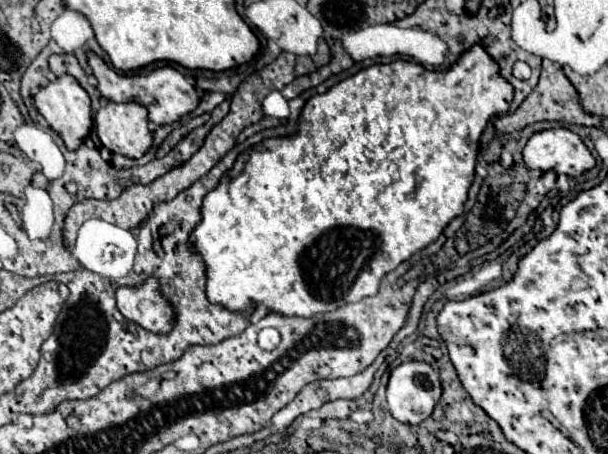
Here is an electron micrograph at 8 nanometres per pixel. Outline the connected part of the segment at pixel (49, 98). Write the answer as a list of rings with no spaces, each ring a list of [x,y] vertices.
[[[62,75],[54,81],[50,81],[46,87],[42,87],[36,95],[36,109],[40,111],[40,115],[46,119],[48,127],[52,131],[56,131],[64,145],[74,151],[78,149],[78,145],[84,141],[84,137],[90,133],[92,127],[92,111],[90,111],[90,97],[88,93],[80,87],[80,83],[72,77],[72,75]]]

